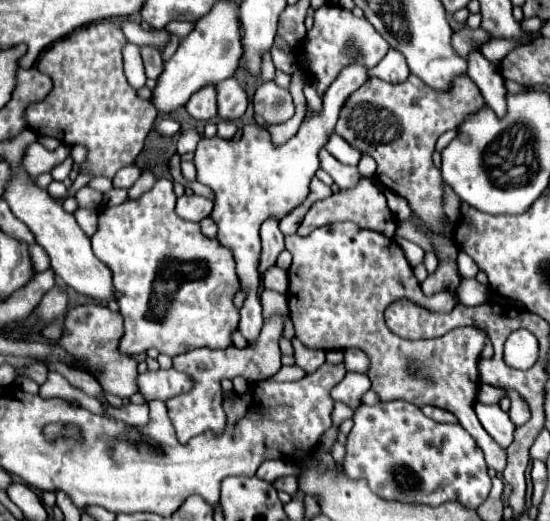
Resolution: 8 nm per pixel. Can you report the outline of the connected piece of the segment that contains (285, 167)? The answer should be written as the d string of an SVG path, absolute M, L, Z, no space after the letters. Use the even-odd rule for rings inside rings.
M347 46L347 52L353 52L357 60L347 64L347 68L341 70L339 78L335 78L335 82L323 94L323 112L313 114L313 118L303 122L299 132L283 146L273 146L269 132L263 126L245 126L239 142L229 142L215 136L215 138L203 138L197 144L195 150L197 180L215 192L215 208L211 212L211 218L219 226L217 238L223 246L233 250L241 288L247 288L247 300L241 308L239 332L249 342L253 342L259 336L259 330L263 326L261 302L257 298L259 272L255 270L255 266L259 266L259 254L261 254L259 228L265 218L269 216L283 218L287 212L291 212L307 198L309 182L319 170L317 154L327 142L327 136L333 132L339 108L349 98L349 94L355 92L367 80L369 68L359 62L361 52L355 46Z

